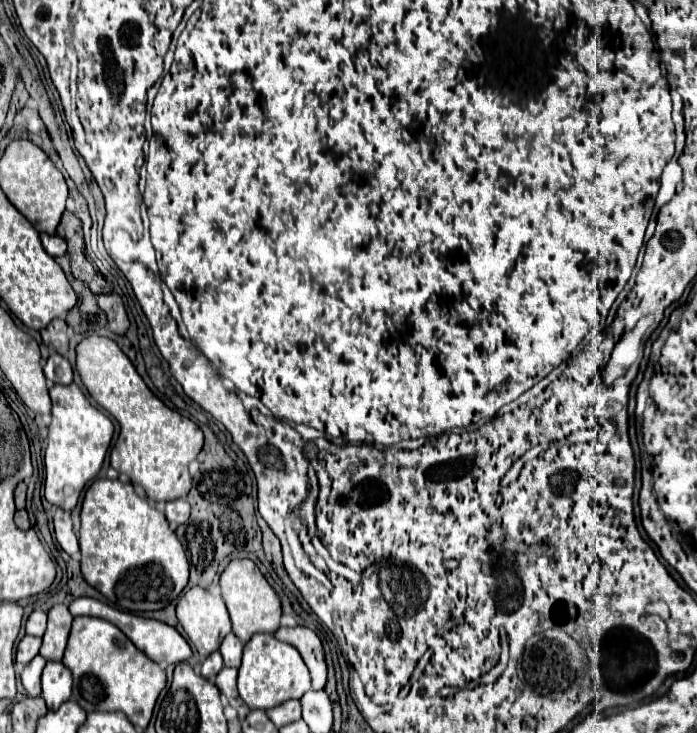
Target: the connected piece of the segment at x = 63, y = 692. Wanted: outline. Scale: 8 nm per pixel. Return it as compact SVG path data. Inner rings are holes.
M47 662L41 676L41 696L49 710L57 710L71 698L71 672L61 662Z

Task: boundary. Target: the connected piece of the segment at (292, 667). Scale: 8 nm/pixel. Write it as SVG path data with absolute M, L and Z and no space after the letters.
M255 634L243 648L243 664L239 668L237 686L241 700L251 710L269 710L287 700L301 698L307 690L311 690L311 674L293 646L279 642L273 634Z

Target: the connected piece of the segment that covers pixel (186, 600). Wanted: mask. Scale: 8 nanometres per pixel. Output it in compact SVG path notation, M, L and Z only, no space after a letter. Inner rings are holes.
M199 586L187 590L179 598L177 618L201 658L219 650L232 628L223 598L209 594Z

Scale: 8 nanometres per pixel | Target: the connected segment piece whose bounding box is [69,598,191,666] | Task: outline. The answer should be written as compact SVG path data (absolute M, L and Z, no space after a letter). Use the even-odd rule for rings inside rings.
M77 598L69 604L69 612L73 616L95 616L95 618L103 618L109 620L111 624L115 624L141 652L145 652L153 662L161 664L161 666L169 666L169 664L177 664L177 662L185 662L191 658L191 646L187 644L187 640L169 624L163 624L159 620L151 620L151 618L143 618L137 614L129 614L117 608L111 608L95 598Z

